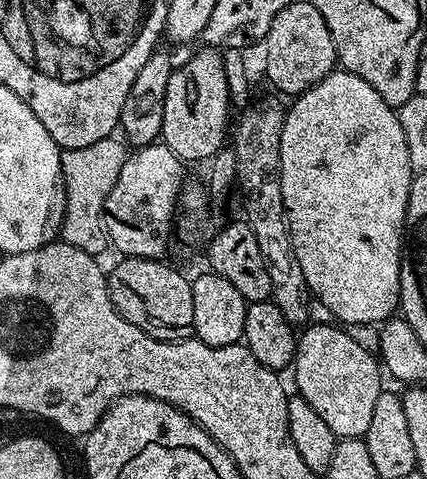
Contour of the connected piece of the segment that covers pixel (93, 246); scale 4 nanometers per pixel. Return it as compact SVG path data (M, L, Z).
M115 137L98 140L86 147L62 150L63 186L66 187L66 209L60 229L60 240L97 257L110 246L110 237L103 225L104 203L129 155L126 144Z

